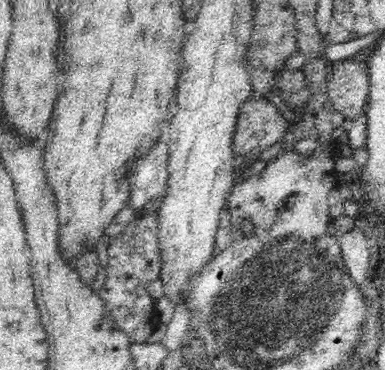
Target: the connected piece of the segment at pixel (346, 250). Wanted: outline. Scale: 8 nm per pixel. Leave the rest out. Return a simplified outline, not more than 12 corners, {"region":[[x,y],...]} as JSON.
{"region":[[363,230],[337,238],[347,273],[357,287],[369,270]]}

